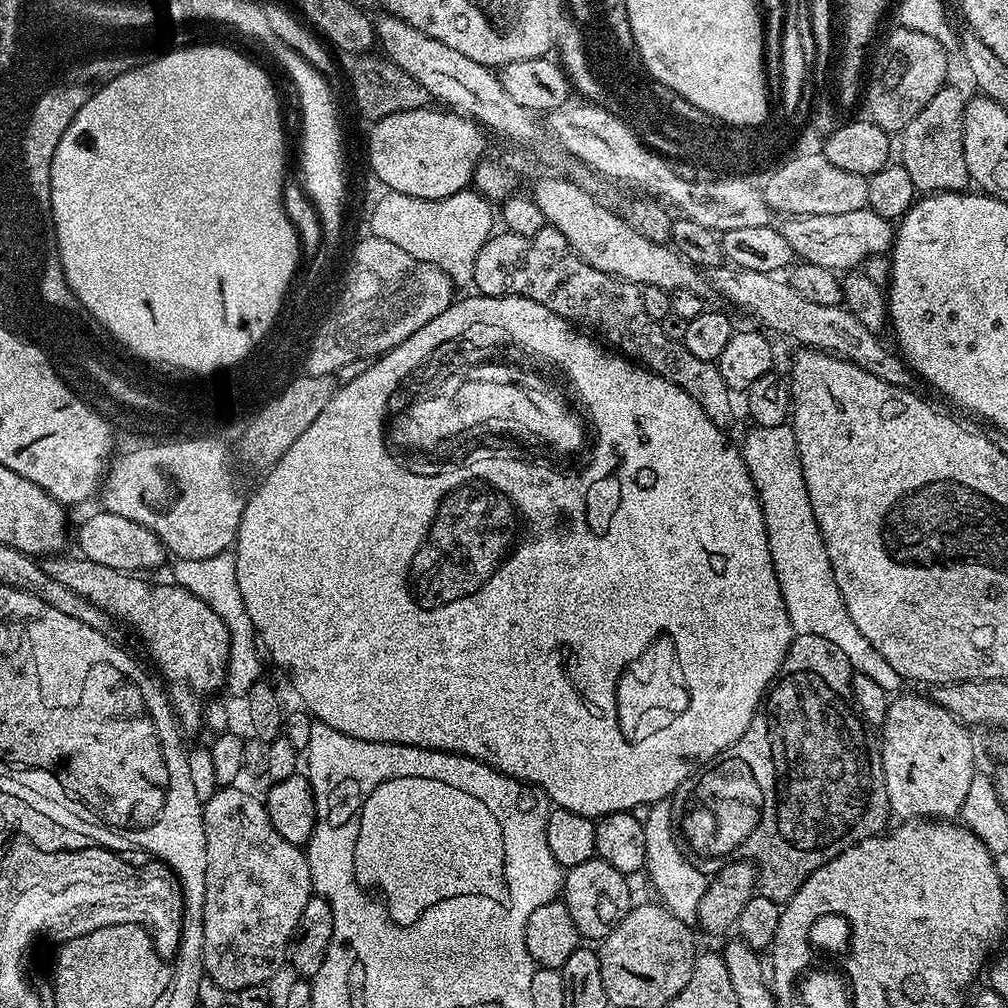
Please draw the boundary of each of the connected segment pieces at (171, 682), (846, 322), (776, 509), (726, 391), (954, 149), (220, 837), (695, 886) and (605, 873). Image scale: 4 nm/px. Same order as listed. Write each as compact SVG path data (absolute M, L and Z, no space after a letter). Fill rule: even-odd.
M57 554L43 557L39 563L50 578L62 582L62 586L70 586L74 594L82 594L82 598L94 602L94 606L110 613L117 621L125 620L148 643L164 675L166 695L179 727L185 733L201 731L206 701L215 697L228 679L230 630L226 622L222 622L202 598L190 594L190 590L180 584L151 584L140 574L119 572L102 566L102 562L75 559L71 560L68 554Z
M735 266L711 269L710 284L715 291L717 288L730 301L754 314L764 325L800 341L798 343L801 345L831 352L899 388L912 388L915 385L916 375L908 367L907 361L893 349L888 350L880 340L882 338L866 329L843 305L825 306L807 301L787 279L779 275Z
M791 423L761 428L752 426L749 429L742 443L742 455L756 487L756 497L760 499L768 549L793 633L796 636L818 634L818 638L834 642L834 646L846 654L853 673L866 674L866 678L878 682L878 686L891 689L896 676L894 666L890 666L890 662L886 662L886 658L882 658L882 654L862 638L858 626L854 626L850 619L846 602L842 602L838 582L834 582L834 570L818 522L814 510L810 510L810 494L806 494L806 478L802 478L800 455Z
M551 226L533 236L519 236L507 230L501 233L501 236L485 239L482 250L478 250L471 283L476 284L475 291L479 295L521 296L542 302L546 310L554 310L554 314L569 324L597 337L605 336L600 338L629 361L686 390L686 394L702 406L706 418L710 418L714 426L731 429L736 420L736 408L732 405L734 393L726 386L719 363L698 358L686 350L684 343L666 338L666 330L662 330L660 321L650 318L646 306L642 306L642 292L637 285L587 264L570 246L568 239Z
M945 86L904 128L900 140L899 163L914 182L917 193L962 192L969 187L964 153L964 106L966 97L953 86Z
M224 786L216 792L212 797L203 801L204 805L204 829L206 830L206 902L204 903L204 971L206 976L213 979L218 986L224 988L229 993L235 994L239 988L245 988L246 986L254 986L255 984L268 984L271 981L271 976L279 970L280 967L285 967L288 958L288 945L292 943L292 936L296 932L298 922L302 918L302 909L305 908L306 902L314 895L314 889L312 886L312 875L310 874L310 866L308 865L308 857L305 849L299 844L291 844L286 842L286 838L282 838L282 834L278 834L278 830L274 830L274 822L270 822L270 814L268 813L265 801L260 800L256 796L251 796L248 792L243 792L240 786Z
M669 799L659 800L649 805L643 829L646 839L646 862L644 870L649 883L659 898L659 901L668 908L676 918L679 918L688 927L697 925L698 904L702 900L707 884L707 875L703 875L698 869L687 862L687 855L681 850L676 827L672 821L672 804Z
M599 858L587 860L565 871L562 902L566 910L570 910L570 918L574 918L574 926L581 937L588 942L603 941L605 936L612 933L612 927L622 922L633 907L625 873L614 870L610 862Z

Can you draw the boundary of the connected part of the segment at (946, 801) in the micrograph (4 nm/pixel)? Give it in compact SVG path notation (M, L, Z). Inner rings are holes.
M900 696L888 705L888 713L882 725L884 748L882 747L882 770L886 782L886 798L893 817L901 816L904 822L913 820L943 821L960 815L962 802L966 802L966 793L970 791L970 778L978 774L976 768L976 748L972 745L972 736L967 727L956 717L938 706L936 701L924 696Z

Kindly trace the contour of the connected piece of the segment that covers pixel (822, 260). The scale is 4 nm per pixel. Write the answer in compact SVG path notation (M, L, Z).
M869 207L850 210L846 214L785 215L781 220L784 221L779 221L778 227L782 238L790 242L793 257L806 264L829 268L837 274L859 269L872 256L885 255L894 239L893 221L883 220Z

